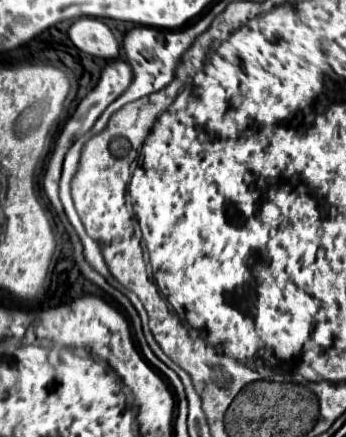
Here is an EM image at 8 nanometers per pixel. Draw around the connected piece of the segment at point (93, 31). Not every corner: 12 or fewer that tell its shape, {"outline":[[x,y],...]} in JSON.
{"outline":[[93,17],[69,27],[73,45],[93,57],[117,59],[113,31]]}

